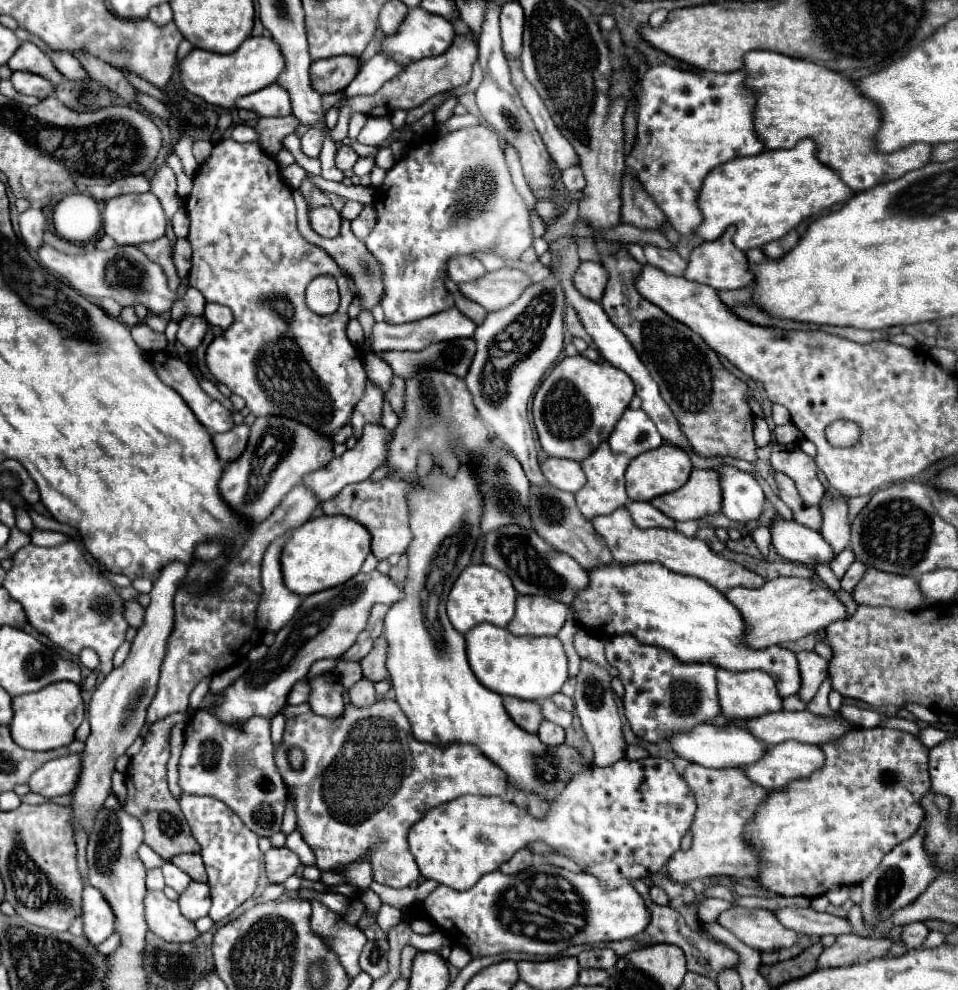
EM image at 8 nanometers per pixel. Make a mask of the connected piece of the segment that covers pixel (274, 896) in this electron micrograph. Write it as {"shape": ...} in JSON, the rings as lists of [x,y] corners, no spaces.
{"shape":[[[269,884],[267,888],[265,888],[265,892],[261,894],[261,902],[269,902],[269,900],[279,900],[283,896],[283,886],[281,884]]]}

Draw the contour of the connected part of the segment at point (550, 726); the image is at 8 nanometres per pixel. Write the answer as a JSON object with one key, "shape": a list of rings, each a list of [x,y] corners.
{"shape":[[[547,720],[539,726],[537,736],[541,738],[543,744],[549,744],[549,746],[557,746],[557,744],[565,742],[565,730],[561,726],[555,726],[553,722],[547,722]]]}

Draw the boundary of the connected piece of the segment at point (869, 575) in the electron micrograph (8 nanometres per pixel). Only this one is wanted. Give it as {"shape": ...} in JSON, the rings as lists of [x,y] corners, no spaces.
{"shape":[[[875,568],[865,572],[863,580],[853,590],[853,598],[857,604],[891,606],[899,610],[917,610],[925,604],[917,578],[887,574]]]}

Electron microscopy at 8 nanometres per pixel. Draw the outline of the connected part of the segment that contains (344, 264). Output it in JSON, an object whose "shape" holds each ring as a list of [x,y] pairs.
{"shape":[[[345,218],[341,220],[341,234],[333,240],[323,242],[323,248],[331,258],[335,258],[339,268],[351,278],[351,282],[357,288],[361,304],[367,310],[371,310],[379,302],[383,292],[381,268],[373,258],[373,254],[365,248],[365,244],[353,236],[349,228],[349,220]]]}

